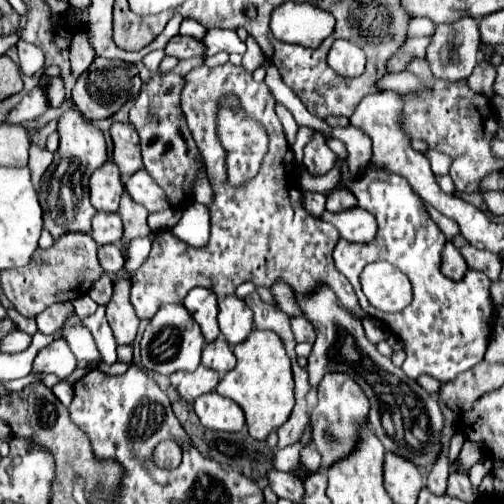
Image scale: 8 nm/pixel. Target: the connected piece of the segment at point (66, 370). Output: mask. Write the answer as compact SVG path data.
M64 339L52 341L34 359L36 373L54 373L60 379L68 379L74 369L76 369L76 357L72 355L72 351Z

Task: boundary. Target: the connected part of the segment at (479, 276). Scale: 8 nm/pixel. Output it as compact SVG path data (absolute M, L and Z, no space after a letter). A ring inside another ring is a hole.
M344 163L344 181L360 201L360 207L376 217L378 230L376 237L368 243L340 239L332 253L336 269L352 283L362 309L384 321L390 331L394 327L392 315L396 313L377 311L364 297L359 277L368 263L377 261L388 261L406 273L414 287L414 299L404 311L398 313L400 323L396 325L396 335L402 337L406 345L406 361L402 369L412 379L426 373L436 377L440 383L452 381L456 375L468 371L484 359L494 313L494 305L490 301L490 279L482 271L471 269L467 270L462 281L452 281L440 273L440 251L446 239L404 177L366 169L364 175L348 181Z

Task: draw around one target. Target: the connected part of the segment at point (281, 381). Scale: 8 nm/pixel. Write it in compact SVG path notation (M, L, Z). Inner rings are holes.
M256 329L246 341L234 347L234 355L238 363L220 379L216 391L222 397L230 397L242 407L252 437L266 439L272 431L288 421L294 407L294 381L290 371L290 359L276 333Z

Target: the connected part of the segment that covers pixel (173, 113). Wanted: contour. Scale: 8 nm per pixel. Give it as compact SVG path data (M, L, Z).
M156 73L136 97L130 109L130 123L136 127L142 143L142 157L146 171L166 191L172 205L188 205L192 201L192 179L196 175L196 143L186 127L180 109L180 91L184 79L176 73Z

